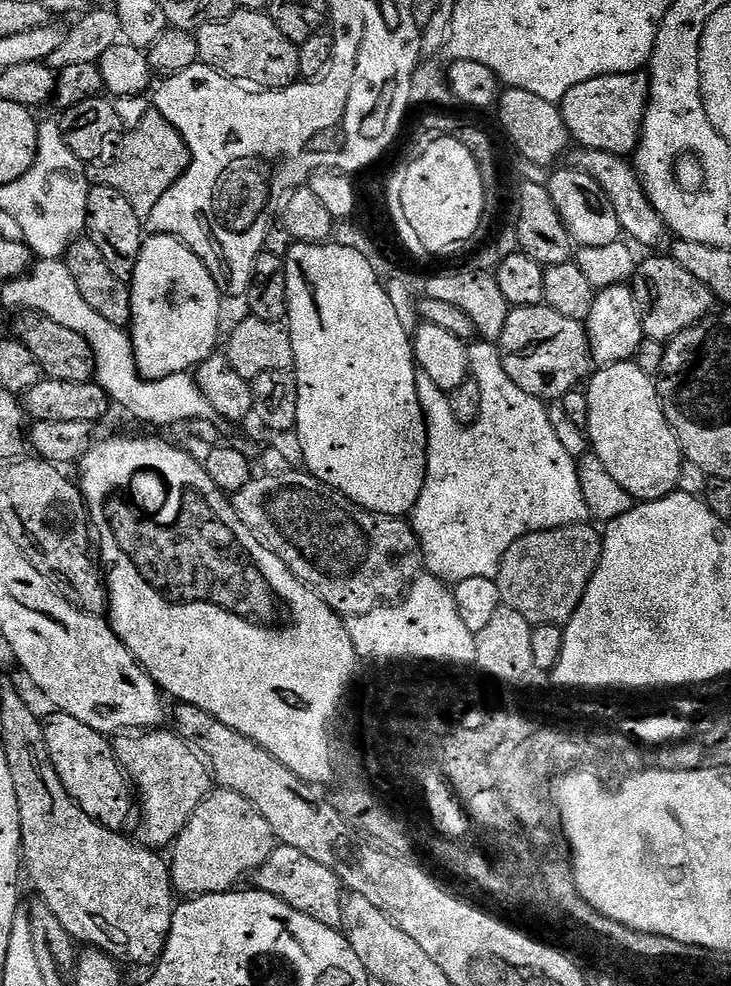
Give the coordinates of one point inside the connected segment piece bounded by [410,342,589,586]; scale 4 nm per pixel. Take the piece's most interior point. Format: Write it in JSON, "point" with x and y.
{"point":[487,484]}

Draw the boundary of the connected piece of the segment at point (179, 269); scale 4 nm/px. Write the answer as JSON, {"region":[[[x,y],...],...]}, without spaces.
{"region":[[[152,234],[145,239],[144,245],[140,247],[138,254],[138,262],[134,266],[134,274],[130,281],[130,291],[132,293],[132,323],[130,325],[130,335],[132,337],[132,349],[134,350],[134,358],[136,366],[141,376],[147,380],[161,380],[162,378],[170,378],[170,374],[178,374],[179,372],[191,373],[206,358],[210,358],[216,351],[216,343],[221,343],[222,332],[220,336],[220,300],[222,301],[222,293],[220,287],[214,282],[214,278],[210,274],[210,270],[206,270],[206,266],[202,262],[202,258],[198,258],[198,254],[194,254],[194,250],[190,250],[181,240],[173,236],[161,236]]]}

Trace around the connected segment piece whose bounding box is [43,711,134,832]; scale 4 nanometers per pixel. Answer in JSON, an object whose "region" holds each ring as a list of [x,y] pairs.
{"region":[[[53,711],[49,720],[43,721],[44,741],[50,754],[50,762],[62,778],[62,786],[78,802],[78,806],[94,822],[106,826],[111,832],[120,832],[134,816],[134,789],[119,762],[116,761],[116,749],[105,733],[70,718],[70,714]]]}

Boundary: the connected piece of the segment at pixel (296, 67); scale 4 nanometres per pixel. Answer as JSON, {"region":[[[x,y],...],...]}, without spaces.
{"region":[[[238,10],[230,18],[202,26],[195,33],[195,38],[200,51],[199,63],[221,72],[230,80],[260,90],[275,90],[289,88],[297,83],[300,76],[299,47],[292,44],[290,38],[285,38],[263,11]]]}

